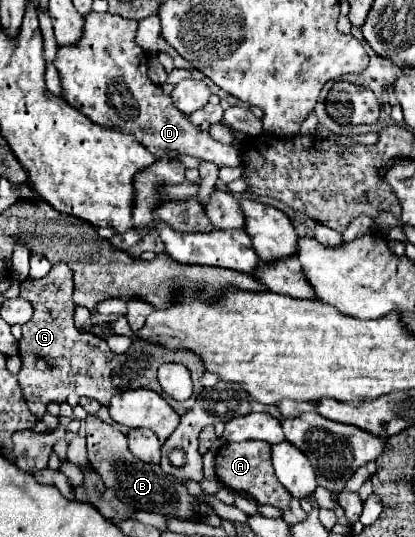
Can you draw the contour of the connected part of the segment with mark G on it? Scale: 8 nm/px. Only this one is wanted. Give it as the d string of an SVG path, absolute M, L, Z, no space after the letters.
M58 262L52 266L52 270L40 278L40 280L24 280L20 282L20 298L28 300L34 308L34 316L30 318L30 322L26 326L22 326L22 338L18 342L18 352L22 358L22 370L18 372L18 382L20 388L24 390L24 398L28 402L28 408L42 418L44 408L48 406L48 402L64 402L68 398L68 394L78 394L78 396L88 396L98 400L102 406L110 404L110 398L122 390L134 390L134 388L150 388L160 392L158 380L156 380L156 370L162 362L180 362L190 370L192 382L194 382L194 394L198 394L202 390L200 386L200 376L204 374L204 366L202 360L198 356L194 356L194 352L186 352L186 350L178 350L178 352L170 352L162 346L154 346L146 340L138 340L132 342L128 352L124 354L112 354L106 340L94 336L92 332L78 332L72 320L72 312L74 312L74 300L72 300L72 272L66 264Z

